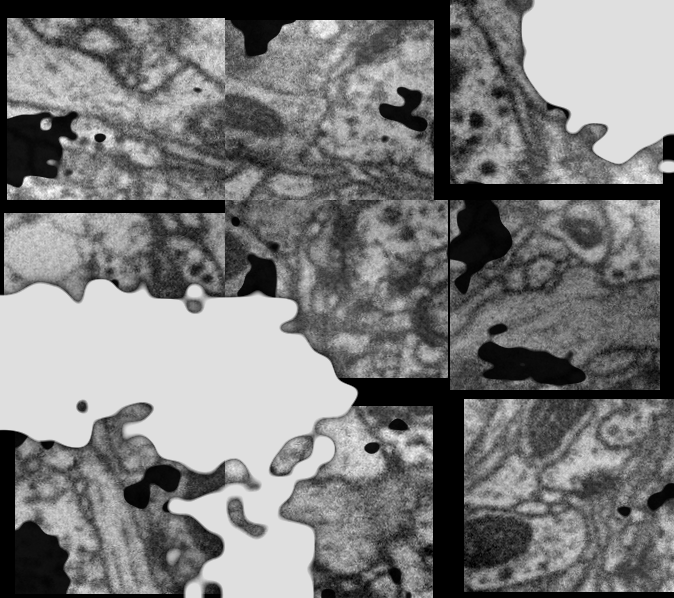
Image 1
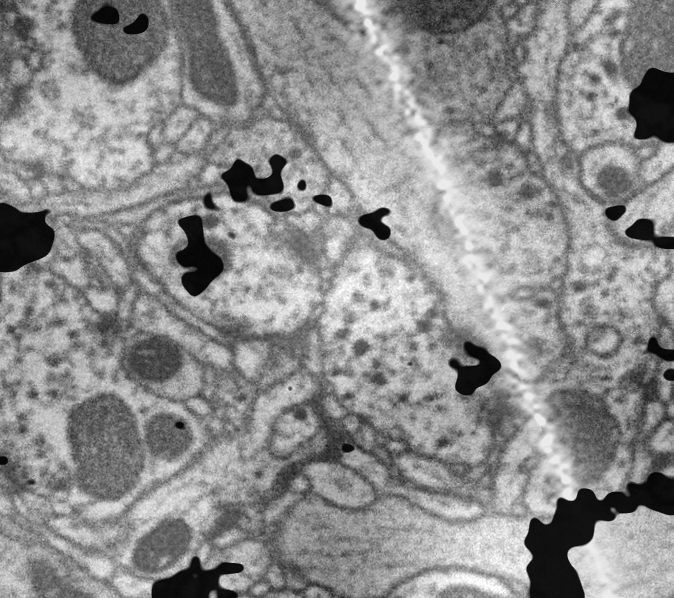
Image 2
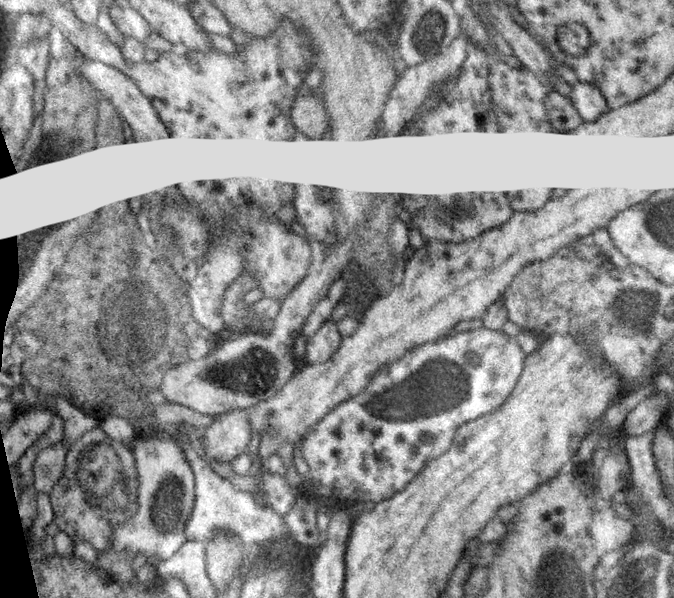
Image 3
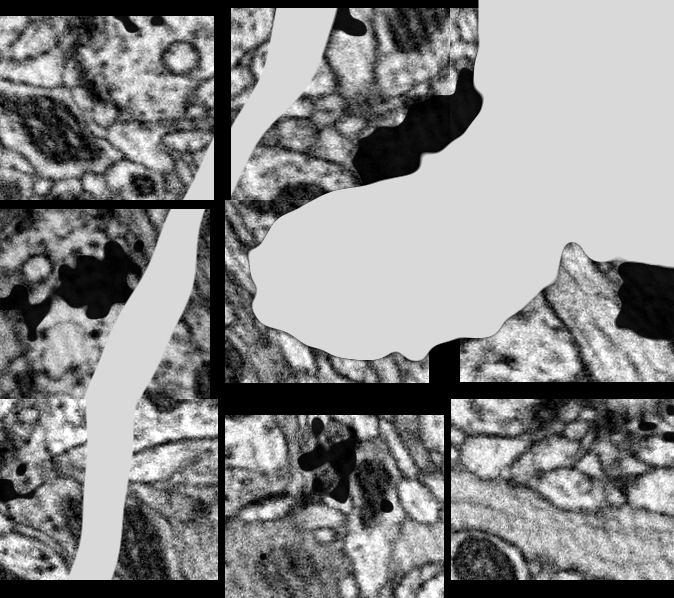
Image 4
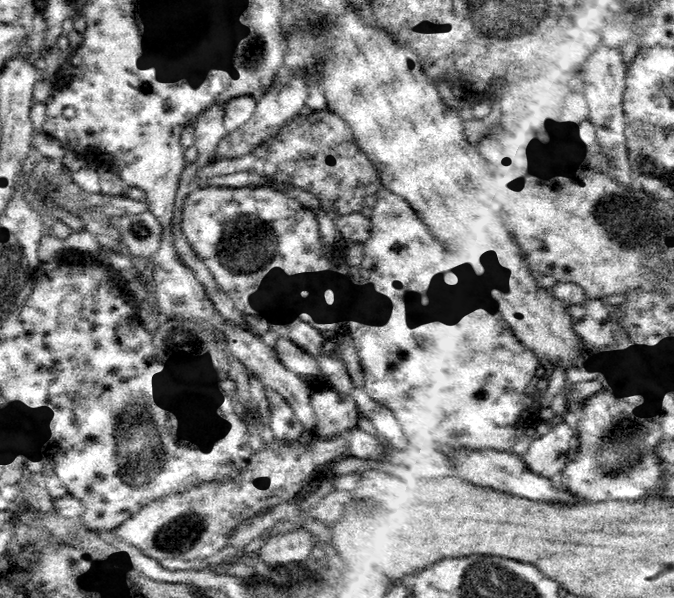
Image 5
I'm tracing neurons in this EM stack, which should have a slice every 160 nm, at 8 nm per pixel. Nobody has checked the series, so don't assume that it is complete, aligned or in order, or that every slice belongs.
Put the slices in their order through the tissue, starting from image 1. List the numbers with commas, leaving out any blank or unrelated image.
1, 3, 4, 5, 2

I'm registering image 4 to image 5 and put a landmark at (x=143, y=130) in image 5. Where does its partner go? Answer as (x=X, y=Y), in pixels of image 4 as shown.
(x=166, y=83)

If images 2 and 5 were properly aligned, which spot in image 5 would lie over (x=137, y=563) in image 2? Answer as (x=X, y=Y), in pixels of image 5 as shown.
(x=164, y=546)

